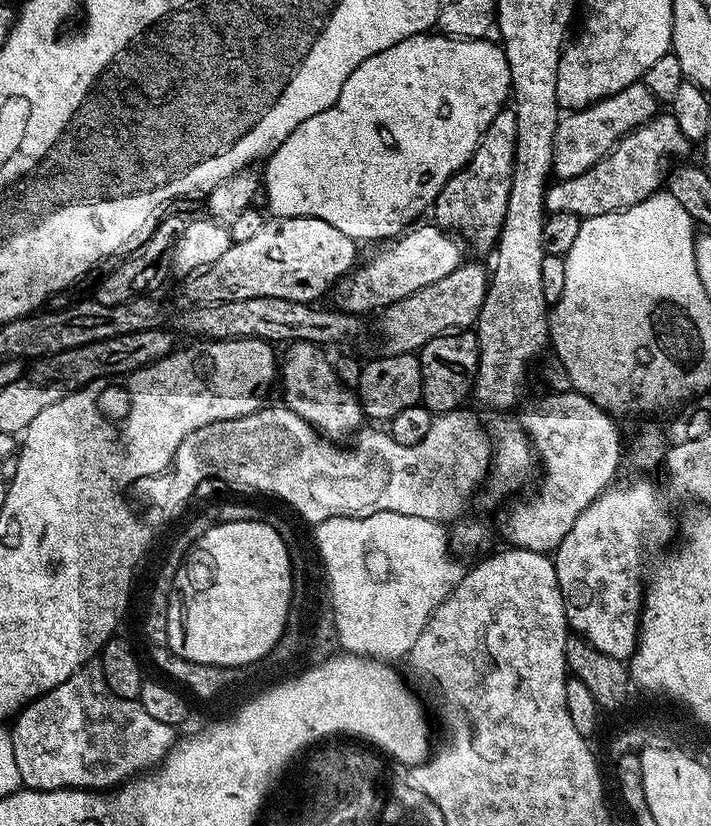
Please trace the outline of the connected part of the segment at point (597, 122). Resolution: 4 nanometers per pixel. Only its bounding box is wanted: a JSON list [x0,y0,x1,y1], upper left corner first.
[552,82,658,180]

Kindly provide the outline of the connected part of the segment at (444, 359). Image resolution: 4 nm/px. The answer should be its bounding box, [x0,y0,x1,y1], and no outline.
[419,331,480,414]

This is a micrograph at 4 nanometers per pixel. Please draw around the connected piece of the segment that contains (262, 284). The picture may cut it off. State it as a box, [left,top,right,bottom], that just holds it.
[183,216,357,305]

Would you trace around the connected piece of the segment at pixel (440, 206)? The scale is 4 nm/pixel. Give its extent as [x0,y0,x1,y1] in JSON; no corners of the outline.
[434,106,518,253]

